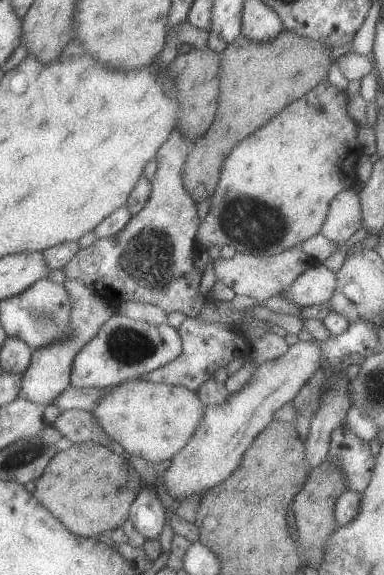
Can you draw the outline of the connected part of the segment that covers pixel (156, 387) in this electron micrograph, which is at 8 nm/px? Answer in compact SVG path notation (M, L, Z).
M142 377L115 387L113 393L109 392L101 400L93 414L97 415L101 428L120 442L131 455L140 456L157 465L163 460L173 460L197 435L207 414L207 405L201 400L198 391L186 386L157 383Z

